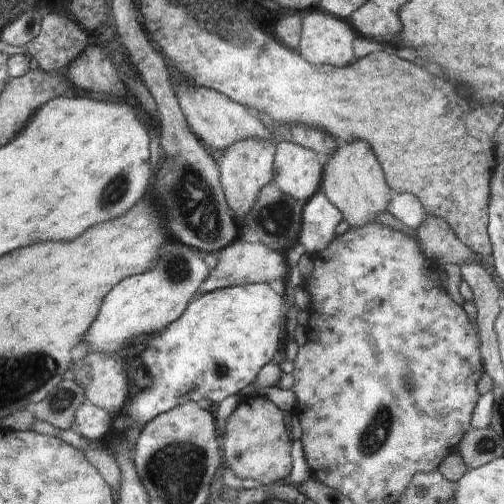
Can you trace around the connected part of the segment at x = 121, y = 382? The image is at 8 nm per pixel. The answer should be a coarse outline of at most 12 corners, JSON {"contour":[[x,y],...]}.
{"contour":[[94,351],[75,378],[89,402],[122,414],[132,392],[124,366]]}

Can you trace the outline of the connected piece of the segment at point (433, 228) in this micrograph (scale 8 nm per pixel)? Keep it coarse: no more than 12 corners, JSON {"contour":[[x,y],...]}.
{"contour":[[426,214],[417,232],[422,253],[439,264],[472,259],[449,223]]}

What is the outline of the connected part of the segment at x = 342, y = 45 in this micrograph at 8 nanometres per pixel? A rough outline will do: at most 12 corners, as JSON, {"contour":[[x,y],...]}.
{"contour":[[317,8],[302,13],[298,52],[310,64],[345,67],[354,30]]}

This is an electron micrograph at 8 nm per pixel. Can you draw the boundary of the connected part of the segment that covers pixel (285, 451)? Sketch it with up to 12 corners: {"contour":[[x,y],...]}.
{"contour":[[241,400],[227,422],[226,462],[260,485],[290,474],[283,410]]}

